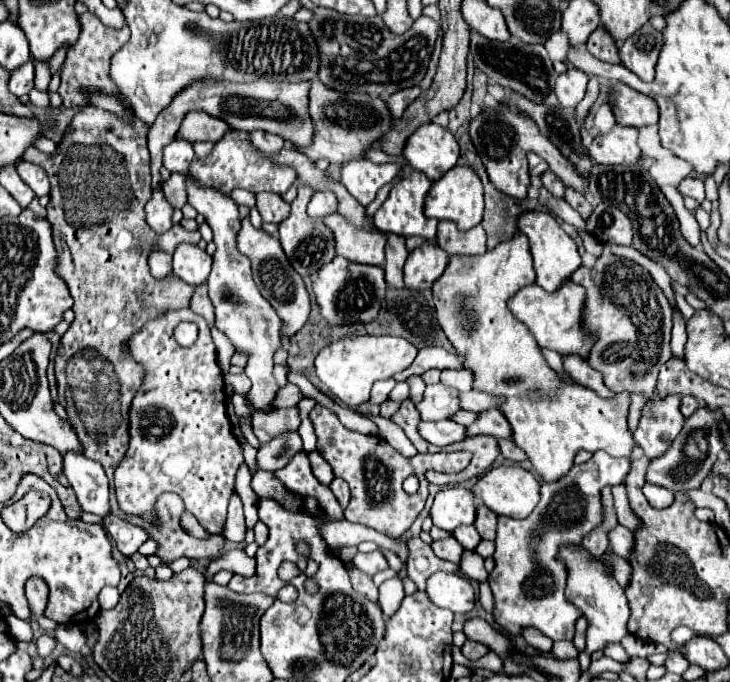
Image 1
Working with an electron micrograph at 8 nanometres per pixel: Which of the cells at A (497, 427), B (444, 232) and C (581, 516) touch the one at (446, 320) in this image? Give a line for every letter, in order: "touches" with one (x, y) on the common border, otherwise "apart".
A: touches (507, 421)
B: touches (468, 255)
C: touches (610, 454)

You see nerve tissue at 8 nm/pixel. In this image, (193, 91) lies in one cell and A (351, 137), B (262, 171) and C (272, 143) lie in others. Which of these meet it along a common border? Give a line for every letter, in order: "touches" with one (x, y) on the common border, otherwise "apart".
A: touches (309, 118)
B: touches (239, 129)
C: touches (270, 132)

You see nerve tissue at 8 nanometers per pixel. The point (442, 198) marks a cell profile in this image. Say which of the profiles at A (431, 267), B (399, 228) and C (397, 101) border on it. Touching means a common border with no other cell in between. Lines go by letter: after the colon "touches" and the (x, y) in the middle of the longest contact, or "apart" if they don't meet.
A: apart
B: touches (424, 206)
C: apart

